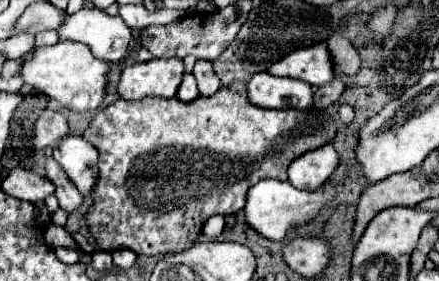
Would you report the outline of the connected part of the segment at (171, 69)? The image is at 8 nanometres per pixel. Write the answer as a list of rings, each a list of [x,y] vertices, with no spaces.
[[[150,59],[146,63],[134,63],[122,71],[118,93],[126,101],[142,101],[146,97],[160,97],[170,99],[176,95],[178,83],[182,81],[184,65],[180,59]]]

